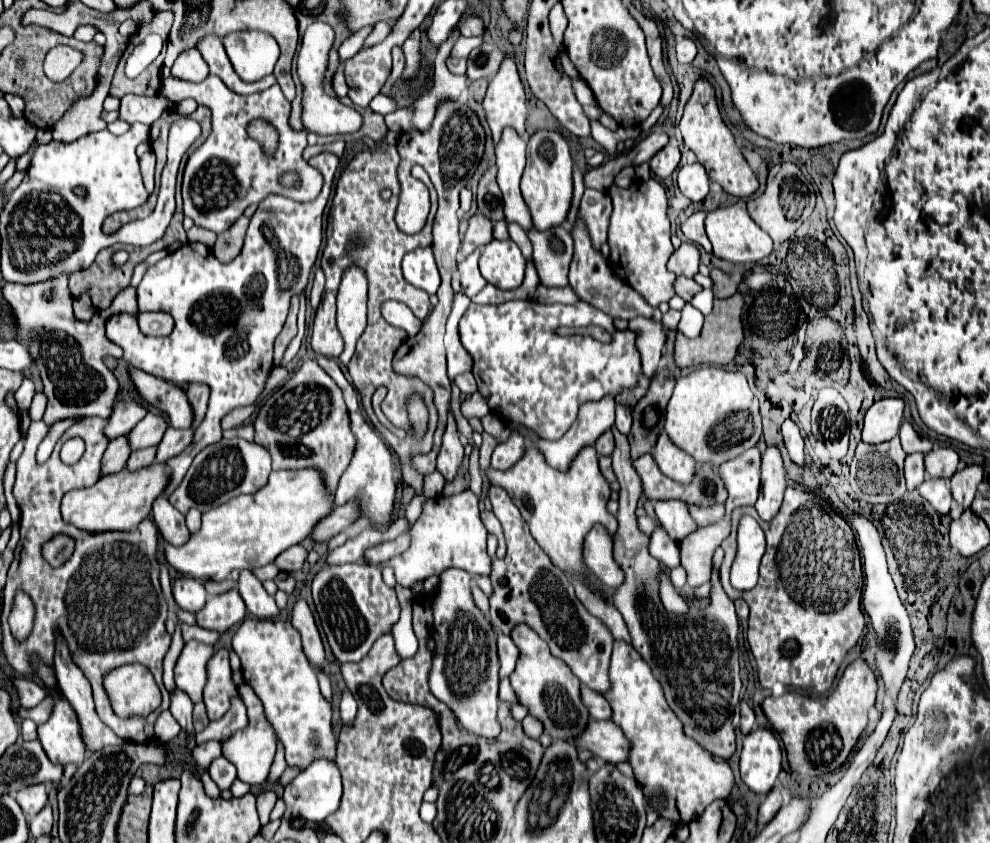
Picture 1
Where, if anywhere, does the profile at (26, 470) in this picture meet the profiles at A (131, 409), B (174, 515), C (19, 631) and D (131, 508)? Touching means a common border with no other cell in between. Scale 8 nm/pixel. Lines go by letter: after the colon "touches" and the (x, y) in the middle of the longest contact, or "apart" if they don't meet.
A: touches (103, 431)
B: touches (155, 524)
C: touches (11, 608)
D: touches (90, 530)

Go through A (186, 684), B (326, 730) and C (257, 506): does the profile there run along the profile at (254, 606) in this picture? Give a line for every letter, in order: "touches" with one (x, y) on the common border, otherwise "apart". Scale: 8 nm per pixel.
A: apart
B: touches (261, 617)
C: touches (246, 569)

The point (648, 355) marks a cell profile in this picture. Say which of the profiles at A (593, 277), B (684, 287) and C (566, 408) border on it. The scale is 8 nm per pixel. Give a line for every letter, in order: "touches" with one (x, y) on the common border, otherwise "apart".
A: touches (645, 318)
B: apart
C: touches (637, 349)

